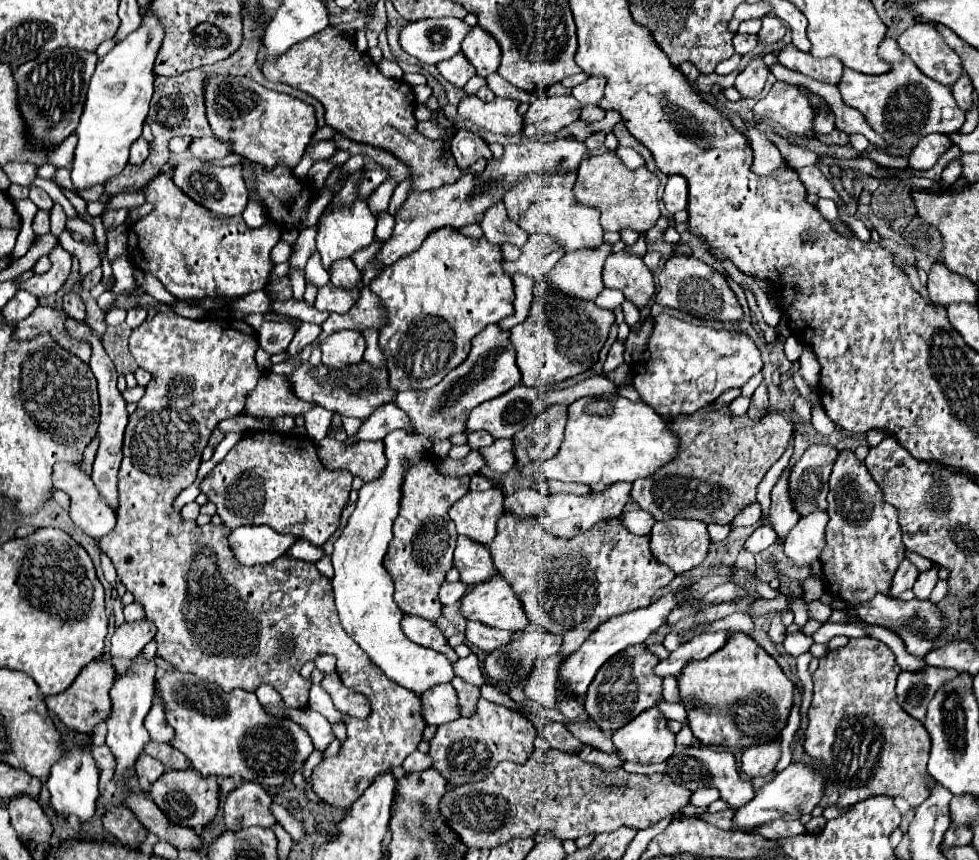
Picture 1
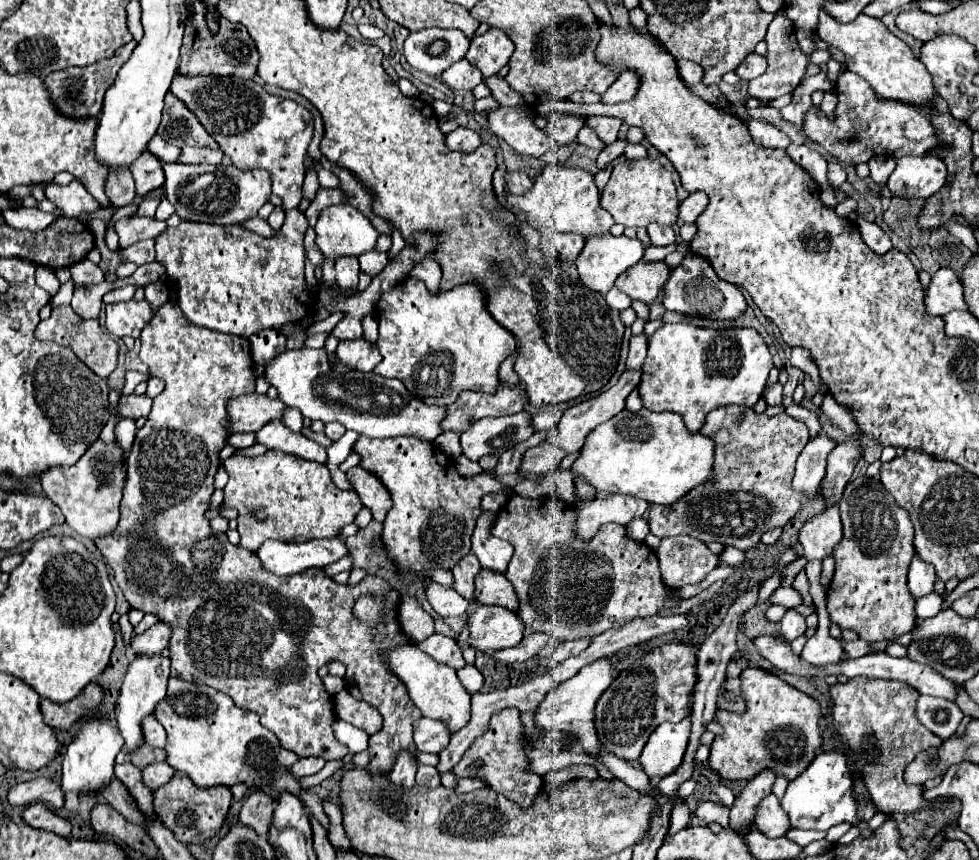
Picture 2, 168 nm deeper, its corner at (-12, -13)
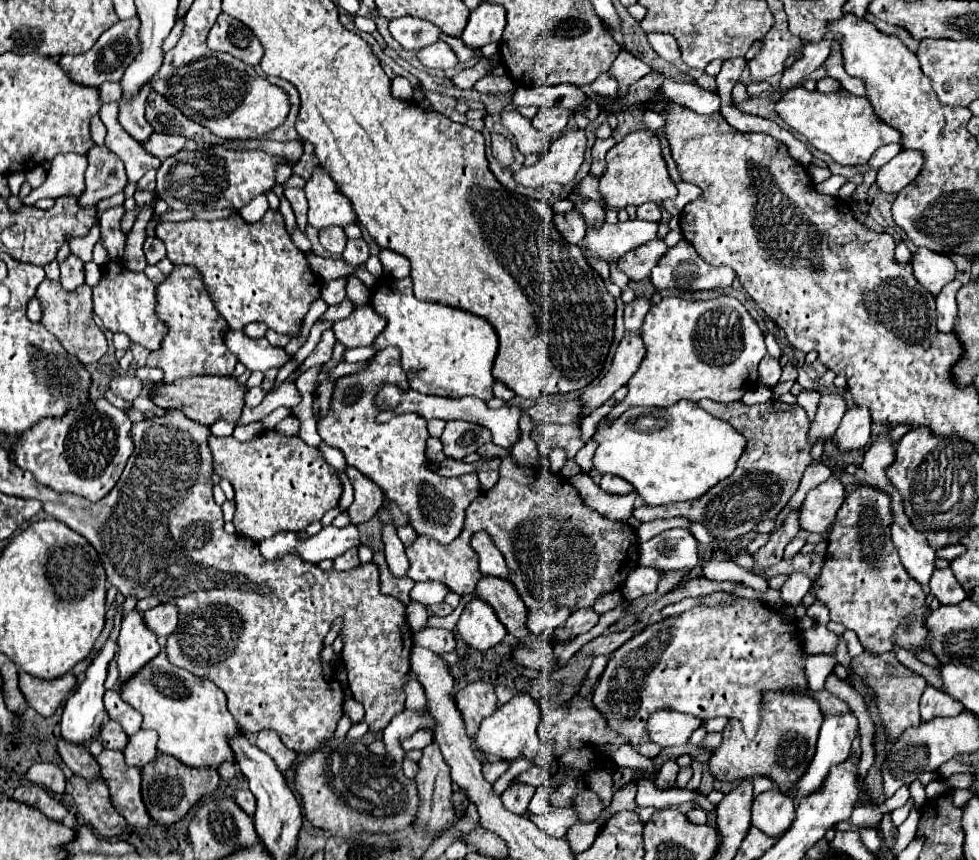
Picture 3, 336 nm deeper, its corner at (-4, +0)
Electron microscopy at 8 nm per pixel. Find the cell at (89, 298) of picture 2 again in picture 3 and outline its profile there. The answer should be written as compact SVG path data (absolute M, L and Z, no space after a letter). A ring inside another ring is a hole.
M69 255L61 265L61 279L59 283L67 291L75 291L85 283L85 271L83 271L83 261L75 255Z

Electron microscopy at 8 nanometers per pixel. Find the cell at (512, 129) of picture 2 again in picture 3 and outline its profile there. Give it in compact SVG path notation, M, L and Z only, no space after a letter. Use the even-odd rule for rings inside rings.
M517 109L503 111L501 123L513 135L513 139L517 143L517 149L523 155L527 155L527 153L541 153L543 155L547 151L545 135L541 131L535 131L535 127L531 127L531 119L523 117Z

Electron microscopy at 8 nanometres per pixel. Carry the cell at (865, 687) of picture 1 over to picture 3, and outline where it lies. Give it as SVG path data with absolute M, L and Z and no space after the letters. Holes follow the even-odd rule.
M891 653L885 655L861 655L851 659L849 671L857 677L865 677L865 683L869 685L869 693L875 697L877 709L879 709L879 719L883 723L885 729L885 737L889 743L895 743L895 739L899 739L899 735L907 729L907 727L917 727L921 723L919 717L919 697L923 693L923 689L927 687L925 677L913 673L911 669L907 669L905 665L901 665Z

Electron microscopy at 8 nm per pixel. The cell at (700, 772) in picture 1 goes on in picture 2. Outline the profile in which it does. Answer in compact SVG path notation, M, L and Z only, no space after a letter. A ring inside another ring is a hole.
M769 794L767 798L761 800L761 804L757 808L757 816L755 816L755 826L759 832L763 832L771 838L785 836L791 830L789 816L783 812L779 798L775 794Z

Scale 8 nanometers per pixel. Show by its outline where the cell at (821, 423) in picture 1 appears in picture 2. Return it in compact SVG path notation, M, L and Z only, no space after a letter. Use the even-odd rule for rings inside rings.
M829 394L825 396L825 400L823 400L823 404L821 404L821 410L823 410L823 414L825 414L835 426L839 426L841 430L845 430L847 434L855 434L855 432L857 432L857 424L855 424L855 420L853 420L849 408L843 406L843 404L837 404Z

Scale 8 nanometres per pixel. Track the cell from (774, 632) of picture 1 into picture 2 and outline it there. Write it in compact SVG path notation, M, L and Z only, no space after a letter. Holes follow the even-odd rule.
M789 608L781 620L781 634L787 636L787 640L795 640L797 636L805 634L807 626L805 626L805 618L795 610L795 608Z

